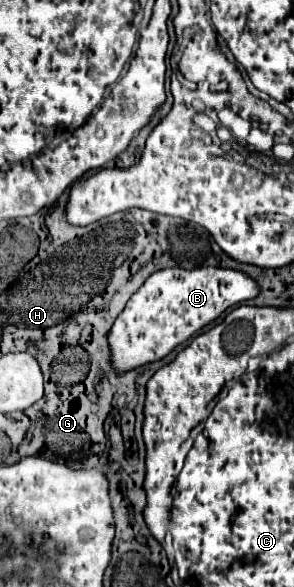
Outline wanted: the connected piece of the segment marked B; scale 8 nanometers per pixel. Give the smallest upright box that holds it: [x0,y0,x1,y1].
[109,268,259,374]

